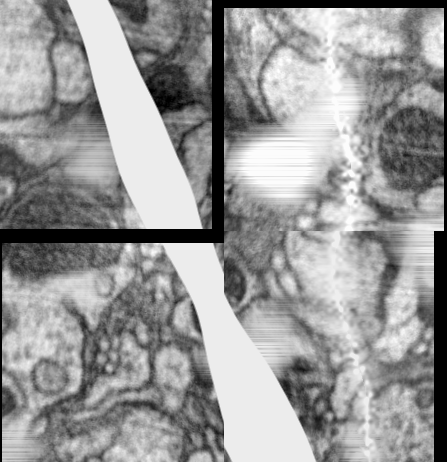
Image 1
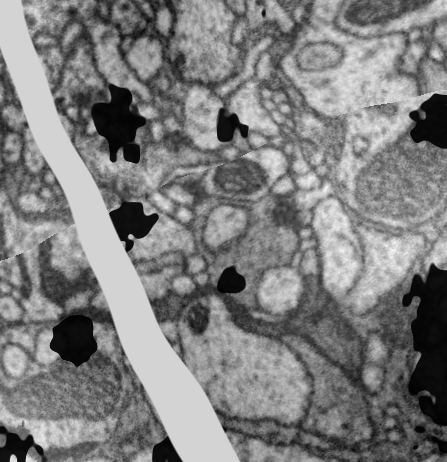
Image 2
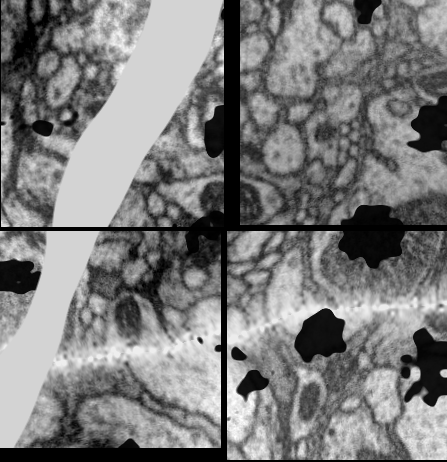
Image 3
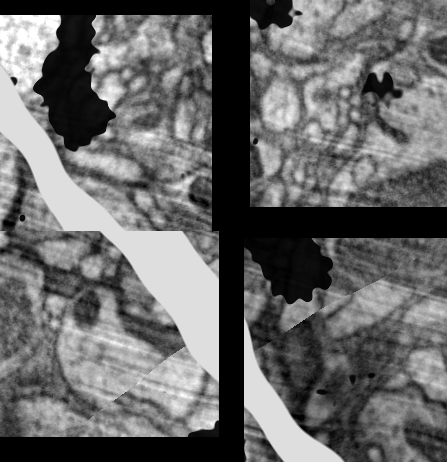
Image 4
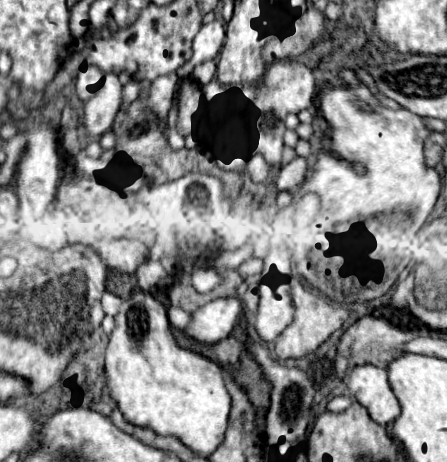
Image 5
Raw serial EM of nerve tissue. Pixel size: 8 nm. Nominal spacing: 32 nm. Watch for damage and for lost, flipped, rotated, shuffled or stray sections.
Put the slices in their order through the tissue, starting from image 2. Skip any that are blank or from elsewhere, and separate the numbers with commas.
2, 1, 4, 3, 5

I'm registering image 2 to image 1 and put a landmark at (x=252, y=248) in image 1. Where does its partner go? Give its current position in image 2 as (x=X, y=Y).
(x=223, y=214)

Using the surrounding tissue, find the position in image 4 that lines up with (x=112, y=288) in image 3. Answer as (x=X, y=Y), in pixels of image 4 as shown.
(x=71, y=287)

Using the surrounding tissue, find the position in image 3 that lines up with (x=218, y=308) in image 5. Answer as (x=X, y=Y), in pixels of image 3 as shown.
(x=210, y=307)

